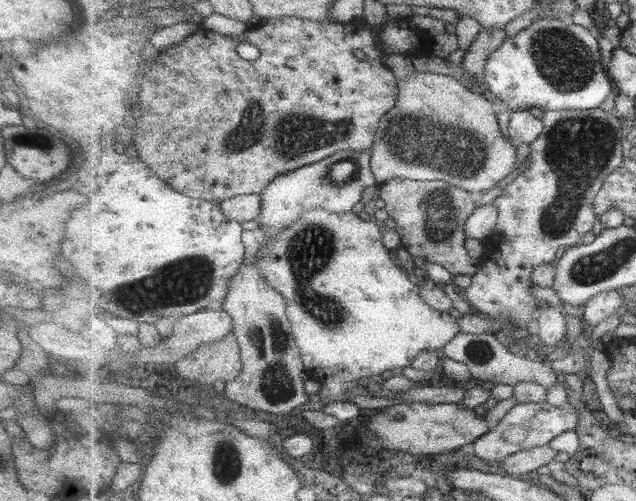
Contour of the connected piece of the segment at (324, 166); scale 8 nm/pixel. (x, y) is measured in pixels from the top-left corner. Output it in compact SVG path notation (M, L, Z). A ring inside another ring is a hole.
M339 151L326 159L314 162L297 170L280 174L270 182L262 194L262 211L258 223L267 227L271 236L281 234L291 227L295 218L303 216L311 208L324 208L329 212L343 214L357 210L366 188L378 184L372 171L371 151Z

